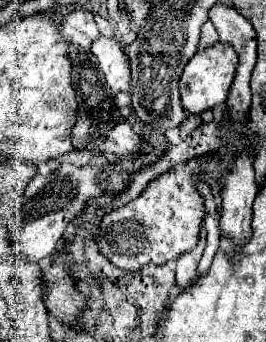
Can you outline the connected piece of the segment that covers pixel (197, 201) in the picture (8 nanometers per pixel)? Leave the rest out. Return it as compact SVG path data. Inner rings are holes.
M192 159L176 165L168 173L154 179L140 197L124 207L112 209L100 221L100 235L94 237L100 253L116 267L138 273L144 265L164 265L194 249L204 221L204 199L196 189L196 181L204 173L206 159Z

